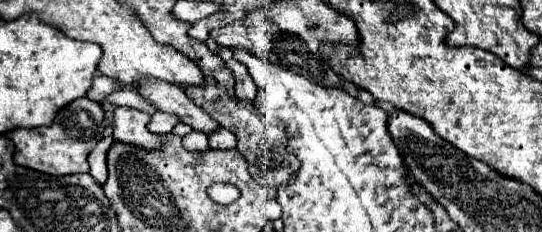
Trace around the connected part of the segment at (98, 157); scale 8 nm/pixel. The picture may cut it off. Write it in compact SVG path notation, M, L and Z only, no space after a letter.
M113 135L101 139L101 141L97 143L97 147L89 153L89 165L91 165L89 175L91 175L93 179L97 179L101 185L103 185L105 179L107 179L107 149L111 147L111 141L113 141Z

